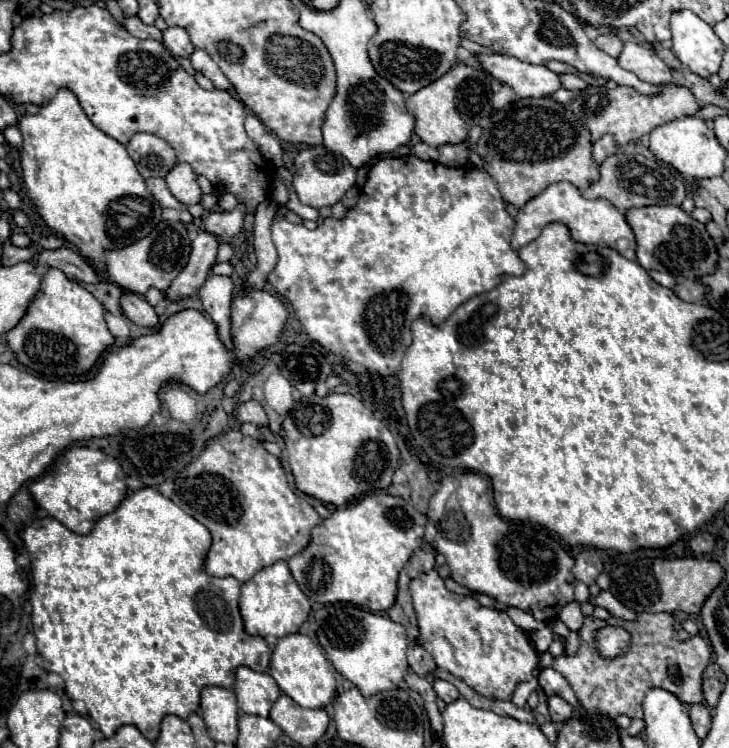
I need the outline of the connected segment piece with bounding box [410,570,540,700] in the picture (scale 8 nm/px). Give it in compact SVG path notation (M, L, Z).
M430 570L430 572L414 578L410 582L410 594L412 594L412 604L414 604L414 610L418 616L422 646L430 652L430 656L434 658L438 668L454 674L456 678L464 680L474 692L482 694L484 698L492 698L492 700L510 700L512 692L516 690L518 684L534 678L534 670L538 668L540 658L538 658L536 650L532 648L528 634L510 620L506 610L486 608L486 606L480 606L470 596L458 596L458 594L450 592L444 586L444 582L436 570Z

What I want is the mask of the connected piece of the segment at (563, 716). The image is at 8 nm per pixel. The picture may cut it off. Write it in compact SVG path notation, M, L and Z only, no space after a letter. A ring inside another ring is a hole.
M552 696L548 700L548 710L554 724L564 724L572 718L572 706L566 700L560 700L558 696Z

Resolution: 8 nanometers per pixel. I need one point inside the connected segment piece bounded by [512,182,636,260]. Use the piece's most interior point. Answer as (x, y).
(596, 222)

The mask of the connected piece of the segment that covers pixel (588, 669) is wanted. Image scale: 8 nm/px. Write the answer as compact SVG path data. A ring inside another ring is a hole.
M642 612L642 614L638 614L638 618L634 622L624 622L624 620L616 620L616 618L610 618L610 620L602 622L602 620L596 620L596 618L588 616L588 618L584 618L584 628L578 632L578 636L580 636L578 654L556 658L552 668L558 670L568 680L568 684L576 692L576 696L582 702L582 706L586 708L586 712L590 712L590 716L602 714L602 716L614 720L616 716L626 714L630 718L642 718L642 700L644 700L644 696L650 688L664 688L664 690L672 692L674 696L678 696L684 704L700 704L704 700L704 696L702 696L702 672L706 670L706 666L710 662L710 648L700 636L694 636L686 642L676 642L672 638L672 622L674 622L674 616L666 614L666 612L662 612L662 614ZM606 624L622 626L632 636L630 638L630 648L624 654L620 654L616 658L610 658L610 660L600 656L598 650L596 650L596 630L604 628Z

